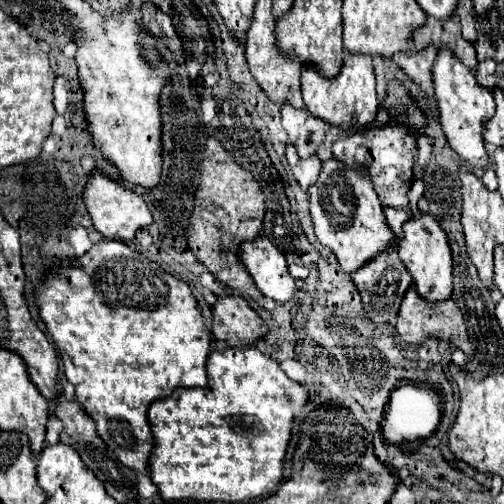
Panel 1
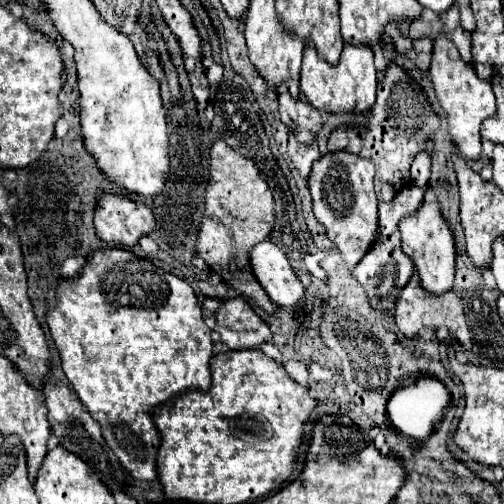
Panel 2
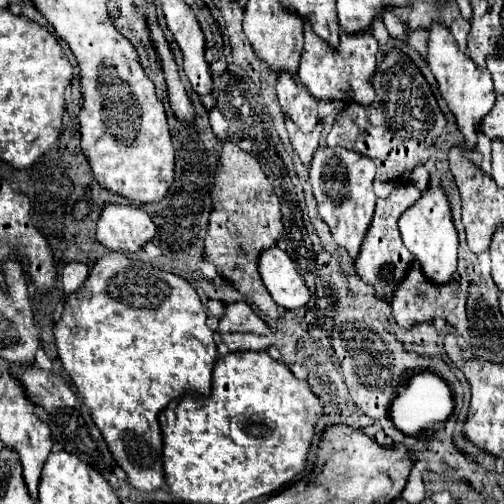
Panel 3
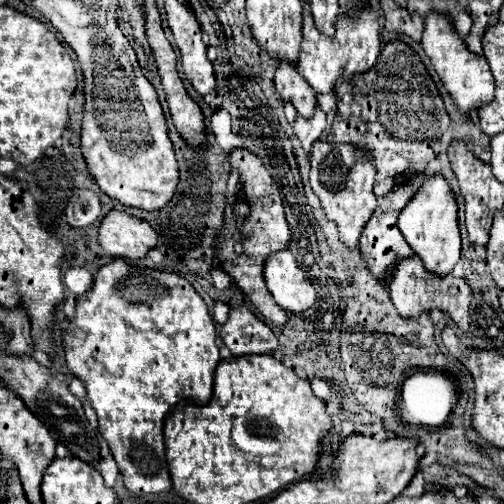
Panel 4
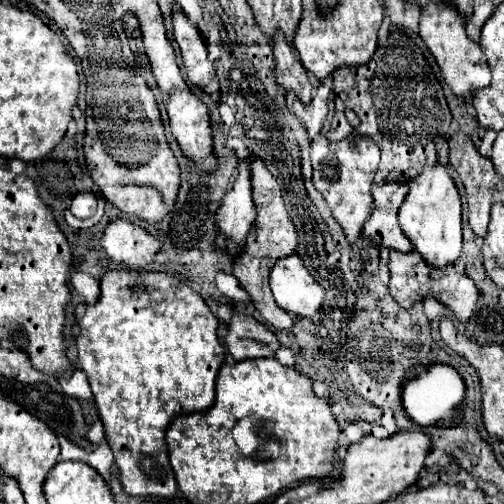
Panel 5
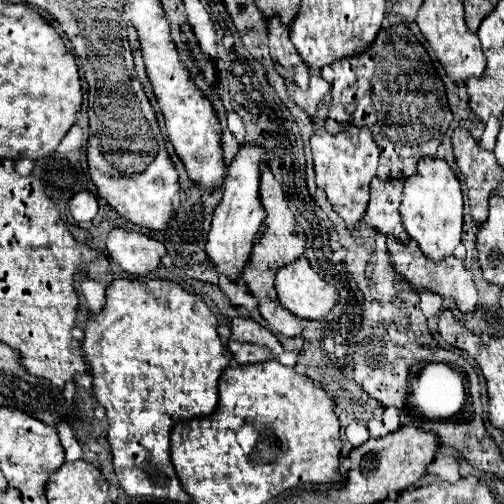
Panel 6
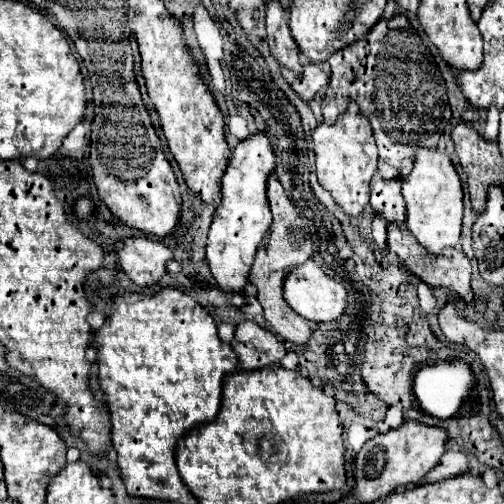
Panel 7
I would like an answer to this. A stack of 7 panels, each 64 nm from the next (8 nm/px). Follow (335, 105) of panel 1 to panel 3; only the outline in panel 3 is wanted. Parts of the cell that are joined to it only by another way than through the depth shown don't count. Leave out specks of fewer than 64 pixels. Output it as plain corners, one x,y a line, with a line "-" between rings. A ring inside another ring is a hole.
308,20
304,22
304,50
302,50
302,58
300,58
300,68
298,68
298,80
308,88
308,92
314,96
314,98
330,98
330,100
356,100
360,104
370,104
374,100
374,90
372,90
372,74
376,70
376,54
378,54
380,46
378,46
378,40
374,38
372,34
372,28
370,32
364,32
364,36
344,36
344,32
340,32
340,44
338,48
336,46
330,46
328,42
320,40
320,36
314,34
312,26
308,24

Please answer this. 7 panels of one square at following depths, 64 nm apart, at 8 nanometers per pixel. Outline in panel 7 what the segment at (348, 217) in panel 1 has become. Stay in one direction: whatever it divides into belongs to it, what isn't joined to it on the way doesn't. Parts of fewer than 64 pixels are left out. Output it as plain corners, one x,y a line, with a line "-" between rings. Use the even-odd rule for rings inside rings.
348,104
346,112
336,118
332,126
320,124
314,130
314,154
316,154
316,174
320,184
332,194
338,206
350,214
358,216
370,200
370,178
376,172
378,150
374,144
372,128
368,118
356,108
356,104

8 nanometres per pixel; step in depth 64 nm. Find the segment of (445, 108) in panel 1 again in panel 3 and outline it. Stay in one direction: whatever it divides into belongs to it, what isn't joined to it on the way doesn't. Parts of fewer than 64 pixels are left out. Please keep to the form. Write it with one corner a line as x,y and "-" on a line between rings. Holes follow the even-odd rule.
432,22
428,32
430,32
430,36
428,36
428,64
430,64
430,70
438,80
440,92
446,98
448,108
454,112
454,116
458,120
458,128
462,130
462,134
466,136
468,146
472,148
472,146
476,146
476,128
478,128
480,120
494,106
492,76
486,68
478,68
470,60
470,56
460,52
460,48
456,46
456,40
452,40
452,34
448,32
448,28
444,28
442,22

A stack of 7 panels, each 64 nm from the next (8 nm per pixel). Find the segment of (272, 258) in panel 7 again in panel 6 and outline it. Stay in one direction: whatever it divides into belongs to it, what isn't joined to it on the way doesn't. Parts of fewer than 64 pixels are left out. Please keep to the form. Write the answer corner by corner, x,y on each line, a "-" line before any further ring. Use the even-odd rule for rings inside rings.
266,166
262,170
262,178
260,178
260,196
264,202
264,208
268,212
268,218
264,220
264,228
258,236
258,240
254,242
254,250
250,256
248,266
244,268
242,280
248,284
250,292
258,298
260,304
260,314
262,318
280,334
284,336
300,336
304,330
304,322
300,318
296,318
292,312
286,312
286,308
280,304
276,290
274,290
274,278
278,268
282,268
284,264
290,264
290,260
298,260
300,256
304,256
306,252
306,234
302,230
302,226
296,222
294,214
288,208
288,200
286,194
282,190
282,186
276,182
272,170

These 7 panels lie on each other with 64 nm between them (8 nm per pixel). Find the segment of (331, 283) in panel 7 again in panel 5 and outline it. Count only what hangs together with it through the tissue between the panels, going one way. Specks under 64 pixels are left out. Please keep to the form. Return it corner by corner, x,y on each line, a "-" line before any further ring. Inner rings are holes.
298,254
282,258
270,272
270,288
274,300
292,316
314,318
324,304
324,288
304,266

